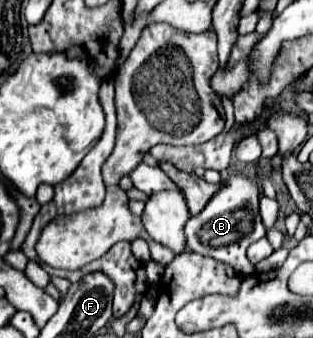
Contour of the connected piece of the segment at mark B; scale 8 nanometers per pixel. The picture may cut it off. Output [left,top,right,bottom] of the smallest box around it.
[185,173,267,277]

